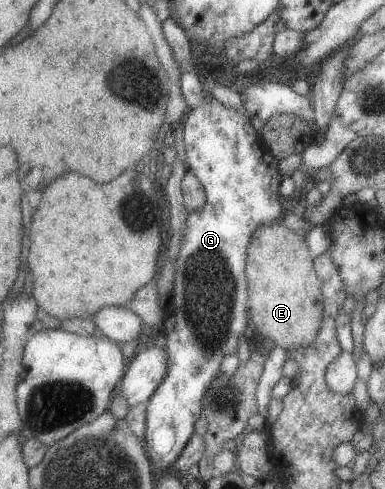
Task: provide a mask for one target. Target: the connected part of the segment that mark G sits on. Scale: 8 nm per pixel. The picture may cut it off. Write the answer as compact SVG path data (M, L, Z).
M168 16L161 22L161 31L182 70L180 88L186 106L191 108L191 113L181 128L186 167L199 180L206 197L205 205L199 211L188 212L179 255L172 265L173 287L167 301L167 313L164 312L164 320L158 328L168 355L167 371L148 399L146 407L146 430L143 438L147 446L146 454L151 459L152 471L175 473L175 460L194 434L195 422L202 415L202 395L208 383L219 373L221 358L228 353L234 353L239 336L249 332L246 251L251 234L258 226L268 226L281 221L282 207L277 190L281 179L278 160L263 146L252 123L244 115L225 107L203 89L198 77L198 67L191 63L190 41L181 27Z

